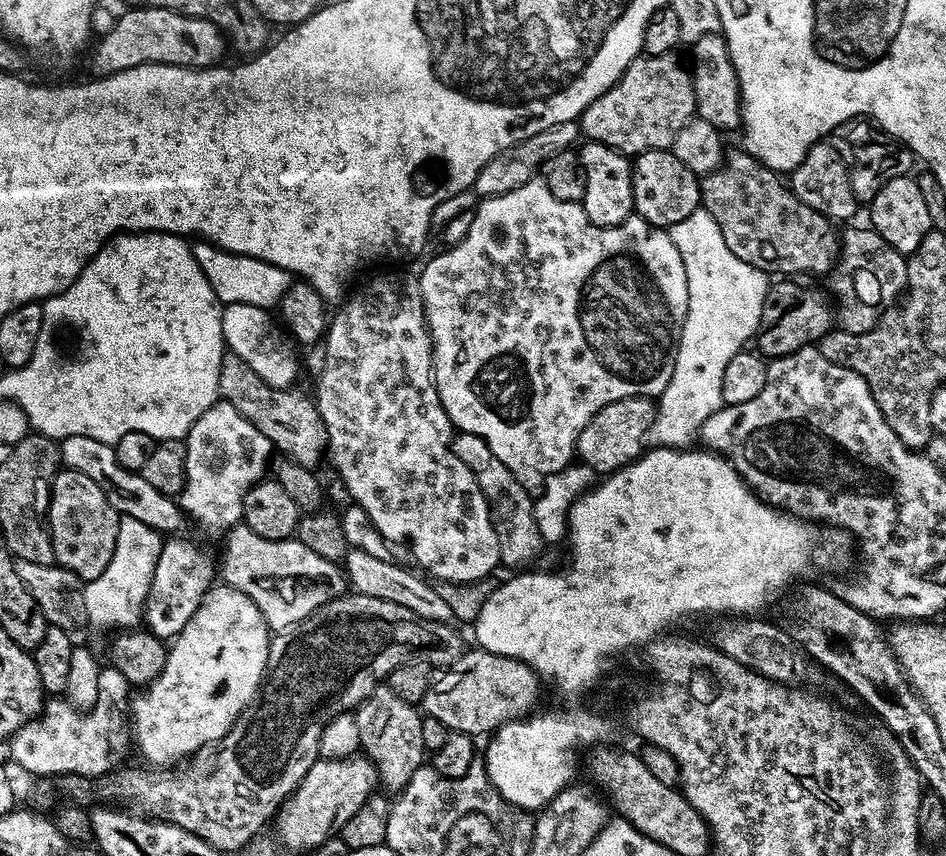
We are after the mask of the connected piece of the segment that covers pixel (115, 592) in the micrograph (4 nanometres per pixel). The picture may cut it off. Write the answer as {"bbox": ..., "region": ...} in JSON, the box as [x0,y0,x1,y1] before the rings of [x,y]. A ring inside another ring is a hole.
{"bbox":[84,517,165,630],"region":[[[120,517],[118,542],[114,546],[110,566],[106,566],[106,570],[102,570],[98,578],[87,581],[84,585],[86,614],[91,627],[127,630],[141,623],[150,582],[154,578],[154,566],[158,566],[158,558],[164,549],[165,541],[161,533],[150,526],[146,526],[144,532],[132,532],[128,524],[137,524],[137,522],[138,518]]]}

